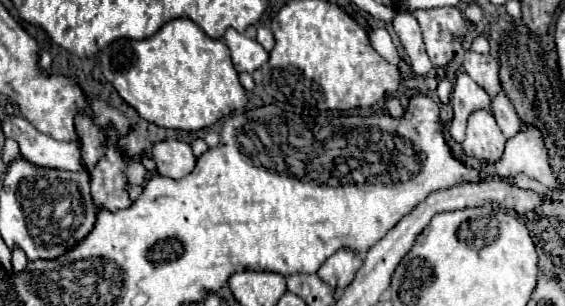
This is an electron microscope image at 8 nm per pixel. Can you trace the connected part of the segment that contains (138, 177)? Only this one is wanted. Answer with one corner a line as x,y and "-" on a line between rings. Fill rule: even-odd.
126,158
126,170
124,170
124,174
126,174
130,184
144,184
148,172
146,172
146,168
140,162
136,162
132,158

